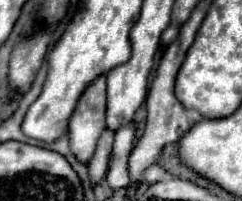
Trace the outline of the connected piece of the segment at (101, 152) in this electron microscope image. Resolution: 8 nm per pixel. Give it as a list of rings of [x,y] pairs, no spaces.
[[[108,129],[98,139],[96,153],[94,153],[92,161],[88,163],[88,179],[92,185],[98,185],[108,171],[108,163],[110,163],[110,155],[112,155],[112,141],[114,141],[114,133]]]

